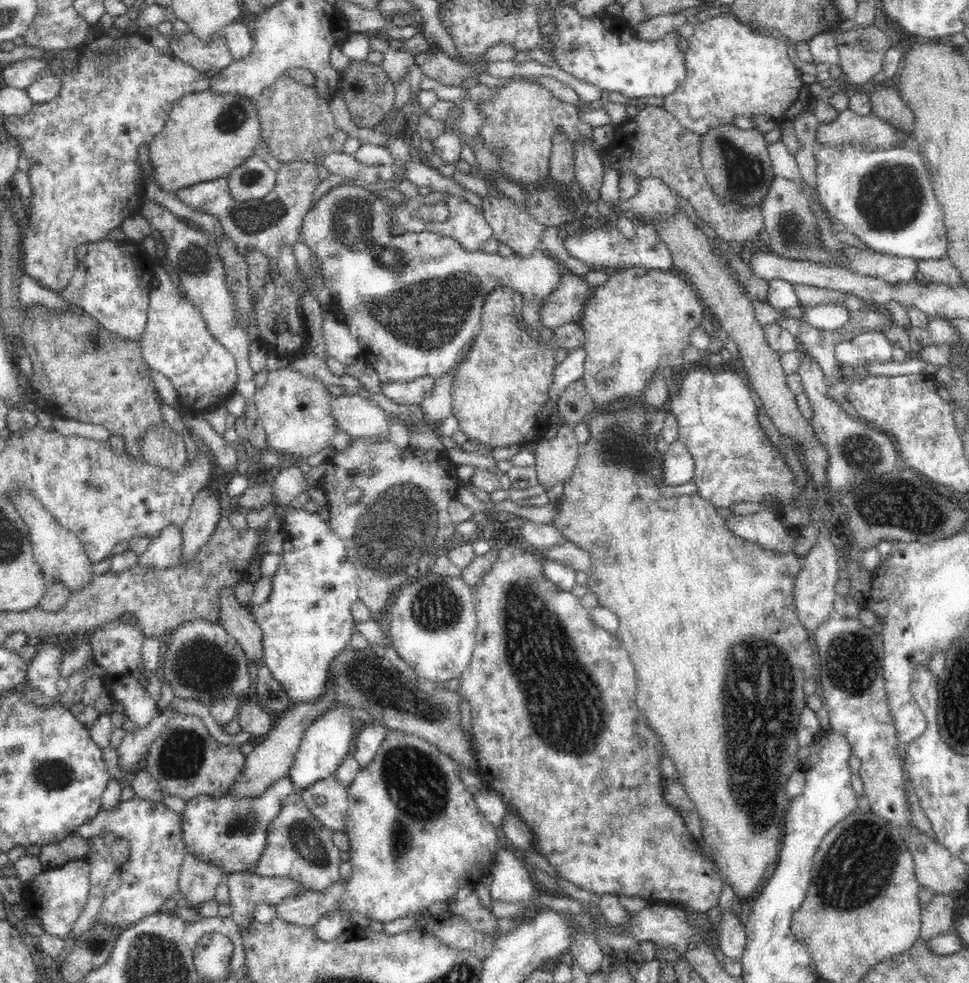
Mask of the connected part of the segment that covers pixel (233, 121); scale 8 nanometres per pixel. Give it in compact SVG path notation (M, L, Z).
M208 87L202 92L184 95L169 113L164 129L152 142L152 164L156 166L156 180L162 189L178 191L215 180L217 177L228 177L242 162L255 155L256 147L261 140L261 123L257 112L256 98L242 95L222 95Z

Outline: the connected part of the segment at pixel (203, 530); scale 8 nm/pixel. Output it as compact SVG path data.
M202 488L195 494L188 520L182 526L183 547L179 560L192 560L192 556L196 556L198 550L210 540L222 517L215 492L212 493L208 488Z

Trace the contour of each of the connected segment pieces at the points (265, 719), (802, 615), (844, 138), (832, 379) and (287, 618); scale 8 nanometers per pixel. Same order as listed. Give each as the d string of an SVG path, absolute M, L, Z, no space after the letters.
M246 702L240 705L236 720L242 731L248 732L251 738L262 738L268 735L276 722L276 716L265 710L260 703Z
M822 526L820 532L820 542L811 548L801 558L802 568L796 576L794 597L795 608L800 623L814 636L817 626L826 619L834 616L834 601L836 600L835 586L838 580L838 556L840 551L830 542L830 532L826 526Z
M848 108L839 113L839 116L826 124L820 124L816 132L816 148L824 145L842 145L848 142L858 142L860 145L878 146L880 149L897 149L898 145L907 144L907 148L918 149L915 140L915 134L911 130L904 132L902 129L896 129L896 126L888 125L888 122L882 121L880 117L872 114L862 116L852 109Z
M792 317L780 319L777 323L795 335L797 340L803 341L803 350L820 365L828 385L845 380L840 371L843 364L834 356L834 348L841 341L836 331L823 331Z
M287 507L283 512L282 523L284 533L282 560L280 560L280 565L271 580L272 592L270 592L270 598L268 598L260 607L251 609L251 611L254 620L258 623L258 627L264 632L264 634L262 634L262 646L264 646L265 666L270 670L272 676L286 689L291 704L315 703L321 699L321 696L325 691L327 675L331 663L337 658L339 653L342 653L350 646L350 638L353 635L353 628L356 624L351 614L351 606L359 600L359 579L357 578L354 563L348 558L347 548L344 541L334 534L329 521L320 518L318 513L310 513L306 511L304 507L302 509Z

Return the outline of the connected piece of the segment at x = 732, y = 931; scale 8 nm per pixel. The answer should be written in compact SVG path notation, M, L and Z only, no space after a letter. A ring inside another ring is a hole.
M714 906L704 912L710 922L716 923L720 929L719 955L725 961L738 962L743 955L746 944L746 931L740 918L730 908L721 910Z

